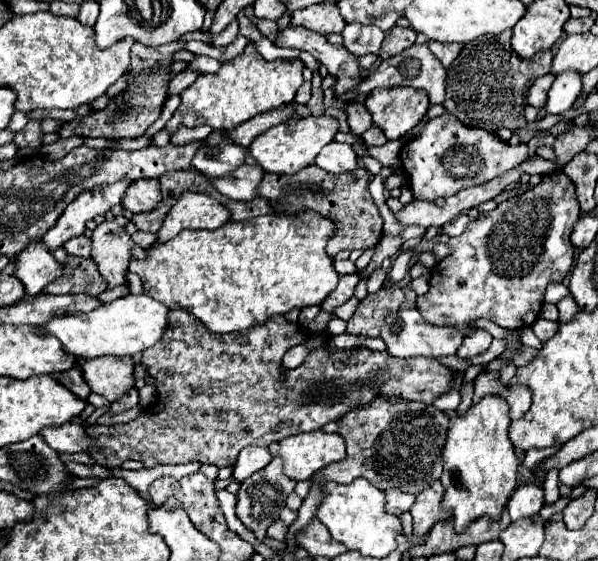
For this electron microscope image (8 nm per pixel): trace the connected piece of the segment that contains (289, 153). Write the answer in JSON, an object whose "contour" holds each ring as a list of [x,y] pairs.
{"contour":[[[322,115],[322,117],[304,117],[304,119],[290,119],[282,125],[276,125],[272,129],[268,129],[266,133],[258,135],[250,149],[250,155],[258,161],[258,165],[268,171],[268,173],[298,173],[300,169],[308,167],[314,163],[316,155],[322,151],[322,147],[326,147],[328,143],[334,141],[334,135],[338,133],[340,125],[338,119],[330,117],[330,115]]]}

